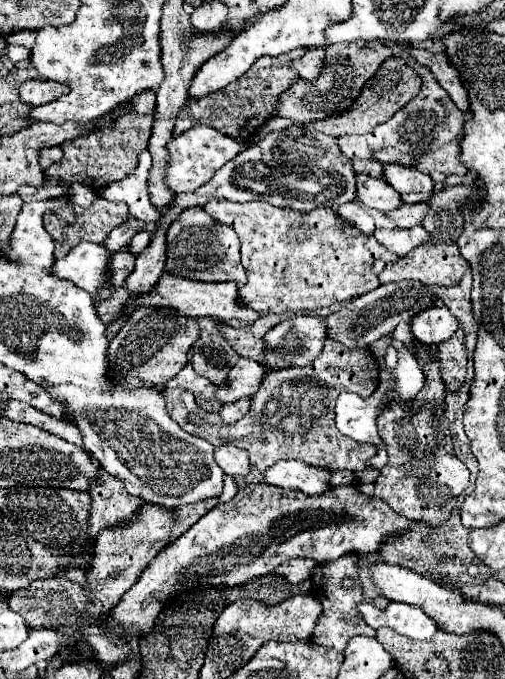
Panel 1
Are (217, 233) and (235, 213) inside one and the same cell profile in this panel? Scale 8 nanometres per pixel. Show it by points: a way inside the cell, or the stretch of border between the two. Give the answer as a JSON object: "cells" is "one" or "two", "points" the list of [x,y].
{"cells":"two","points":[[203,207],[204,211],[212,219],[232,227],[236,235],[238,235],[241,264],[244,266],[247,277],[246,284],[239,288]]}

